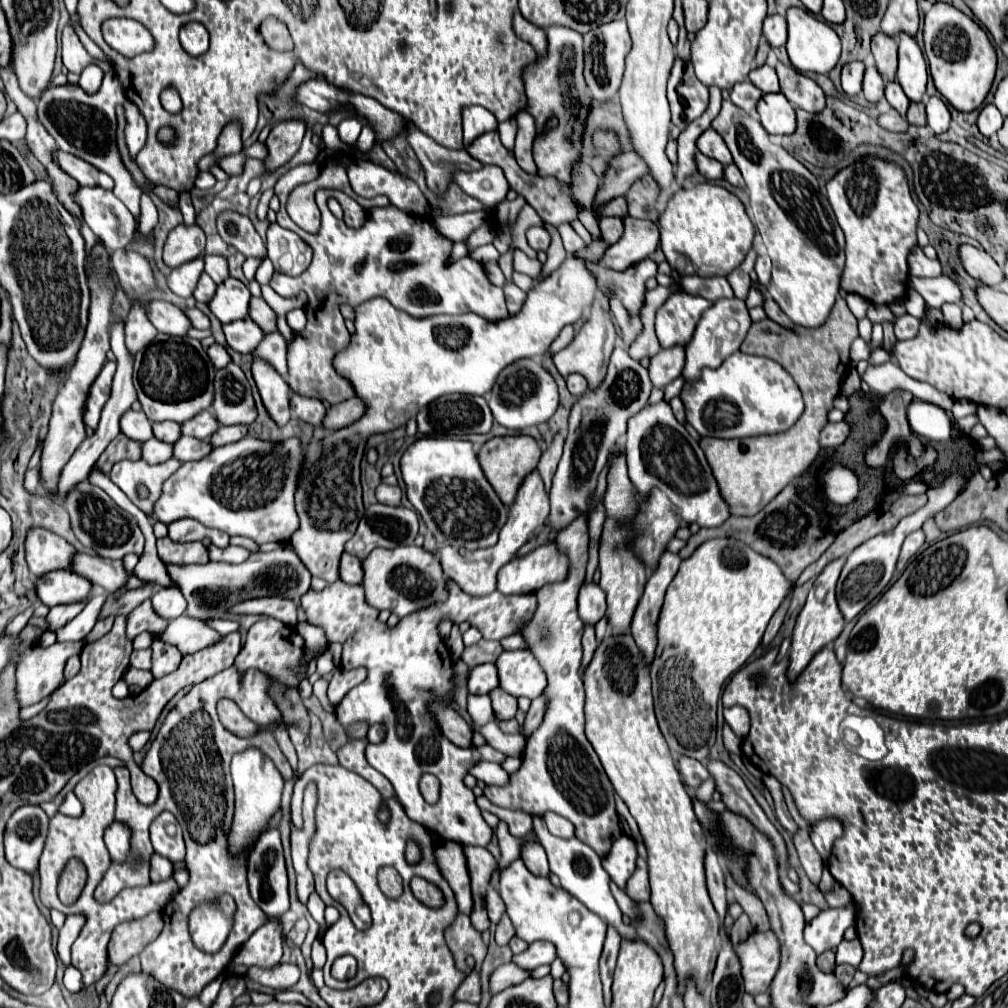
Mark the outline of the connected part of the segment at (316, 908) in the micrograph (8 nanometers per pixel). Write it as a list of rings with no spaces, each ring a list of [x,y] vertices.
[[[312,892],[310,894],[310,898],[308,898],[308,902],[306,902],[306,906],[308,906],[308,910],[310,910],[310,914],[312,914],[312,918],[320,924],[320,928],[324,930],[326,928],[326,922],[324,922],[324,902],[320,900],[320,896],[316,894],[316,892]]]

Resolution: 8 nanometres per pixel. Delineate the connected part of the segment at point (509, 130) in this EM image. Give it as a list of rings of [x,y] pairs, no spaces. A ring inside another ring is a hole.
[[[512,118],[512,120],[500,122],[500,124],[498,124],[498,134],[500,134],[504,146],[506,146],[508,150],[512,150],[512,148],[514,148],[514,138],[516,138],[516,120]]]

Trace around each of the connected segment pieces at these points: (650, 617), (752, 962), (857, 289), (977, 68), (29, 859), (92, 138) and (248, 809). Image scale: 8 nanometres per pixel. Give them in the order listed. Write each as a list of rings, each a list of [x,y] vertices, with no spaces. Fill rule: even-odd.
[[[666,552],[664,558],[660,558],[660,566],[648,578],[644,588],[644,598],[640,598],[640,606],[636,608],[636,614],[632,620],[632,638],[636,640],[636,646],[640,648],[648,666],[652,664],[656,646],[658,646],[656,628],[658,628],[658,618],[664,604],[664,594],[670,582],[674,580],[680,568],[680,562],[682,562],[680,556],[672,552]]]
[[[768,932],[752,934],[744,944],[736,948],[742,962],[742,974],[746,992],[760,994],[770,988],[770,982],[778,970],[780,944],[778,938]]]
[[[864,158],[856,166],[838,172],[828,184],[828,202],[846,236],[846,264],[840,288],[858,294],[872,304],[888,304],[902,298],[908,282],[906,258],[916,246],[918,208],[912,200],[904,170],[876,158]]]
[[[936,2],[924,18],[924,52],[936,90],[960,112],[976,110],[992,88],[996,52],[986,32],[950,4]]]
[[[36,804],[20,806],[6,824],[4,850],[6,860],[30,876],[38,872],[38,860],[48,836],[50,818]]]
[[[110,70],[104,74],[102,86],[94,94],[86,94],[80,86],[74,86],[74,84],[46,88],[36,102],[36,114],[38,114],[38,120],[44,124],[44,128],[52,134],[52,138],[56,140],[56,144],[62,152],[74,154],[74,156],[90,162],[92,166],[100,168],[108,176],[112,176],[116,198],[120,198],[126,204],[126,208],[134,216],[138,216],[142,188],[136,184],[136,180],[124,166],[118,146],[116,146],[116,128],[118,128],[116,106],[126,100],[128,98],[126,98],[124,86],[116,78],[116,72]]]
[[[246,748],[244,752],[238,752],[232,758],[232,778],[234,778],[234,792],[236,792],[236,814],[234,814],[234,824],[228,842],[232,852],[242,852],[258,838],[258,834],[268,824],[270,816],[278,810],[284,778],[276,768],[276,764],[258,748]]]

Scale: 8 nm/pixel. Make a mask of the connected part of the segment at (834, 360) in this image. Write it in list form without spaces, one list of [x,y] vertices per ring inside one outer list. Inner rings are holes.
[[[842,296],[836,300],[828,320],[818,328],[798,328],[794,334],[768,318],[750,326],[740,350],[778,362],[798,384],[806,408],[800,420],[786,432],[736,440],[700,440],[732,514],[752,516],[760,512],[780,490],[784,490],[784,486],[812,466],[820,452],[820,432],[828,424],[828,412],[834,408],[834,398],[840,394],[840,380],[850,364],[848,350],[854,338],[858,338],[858,322]]]

